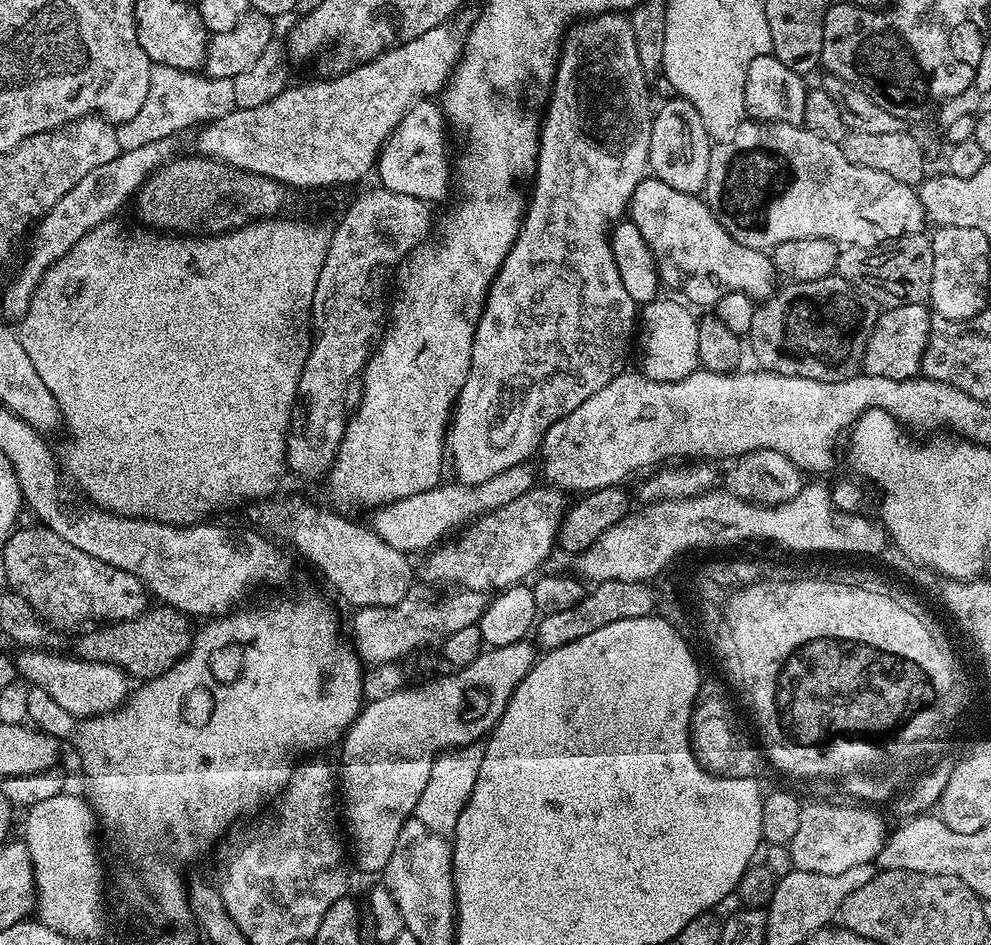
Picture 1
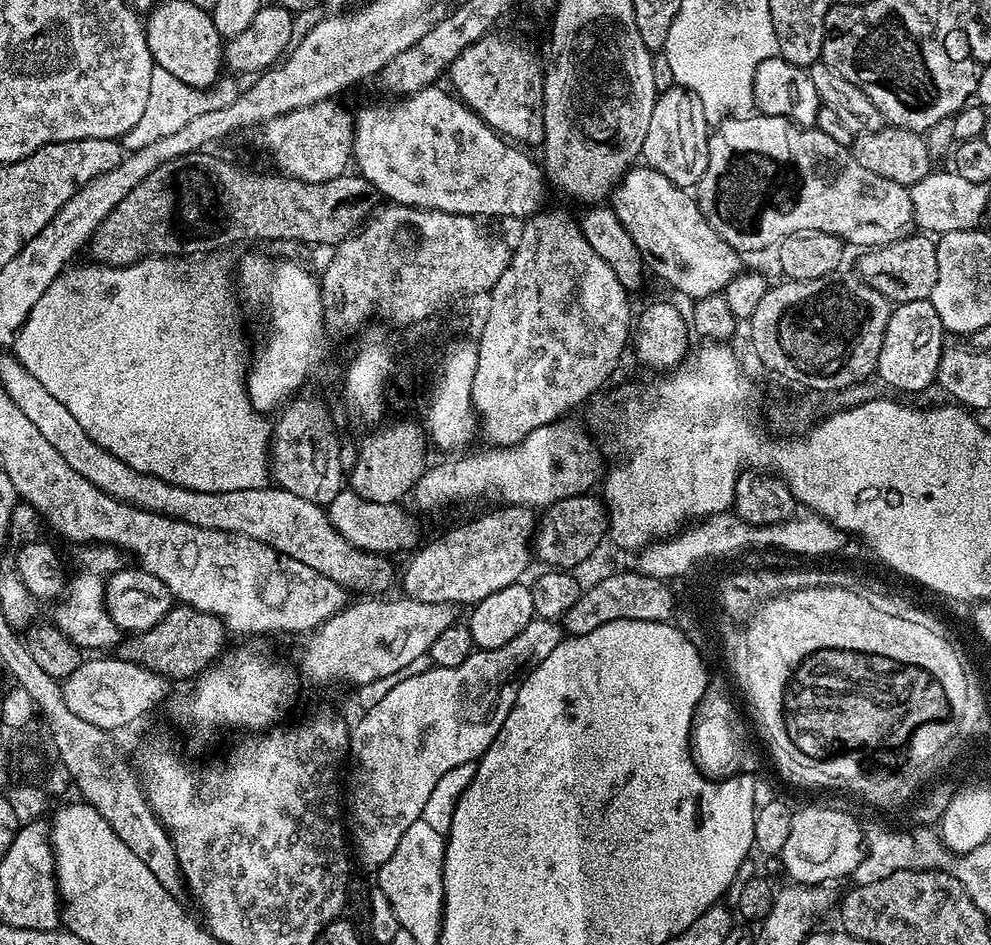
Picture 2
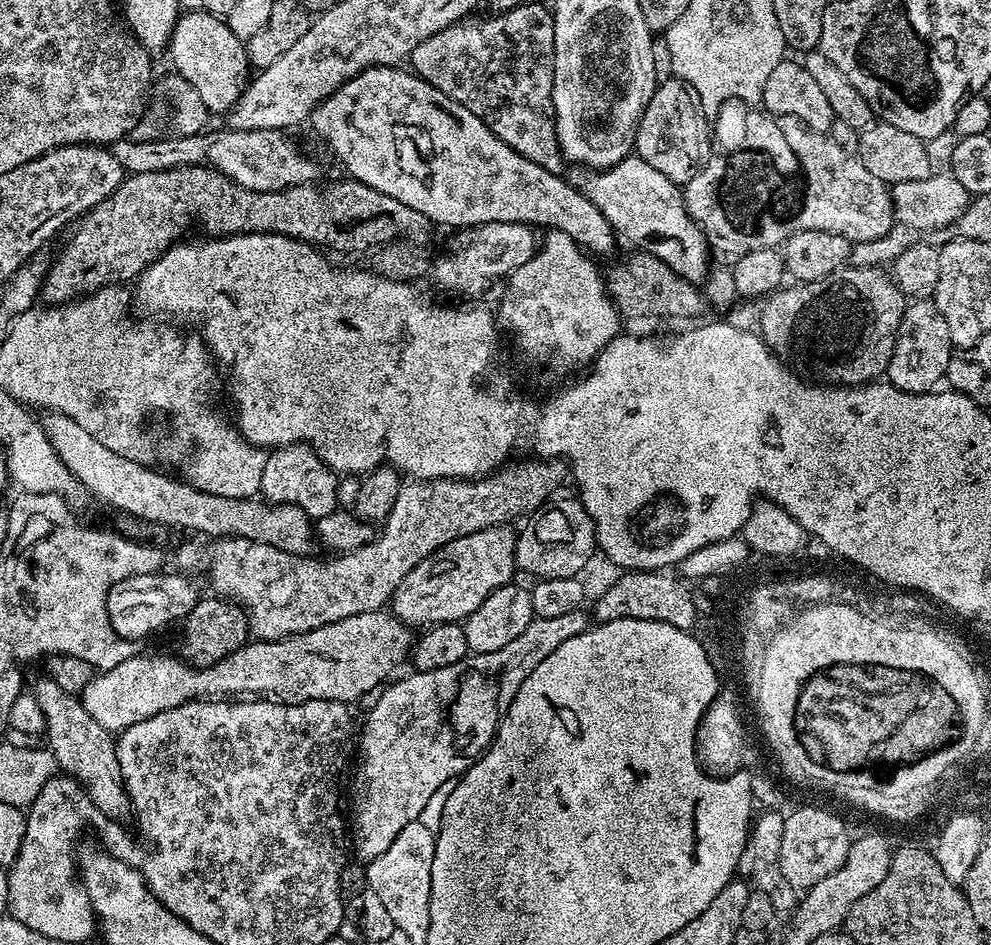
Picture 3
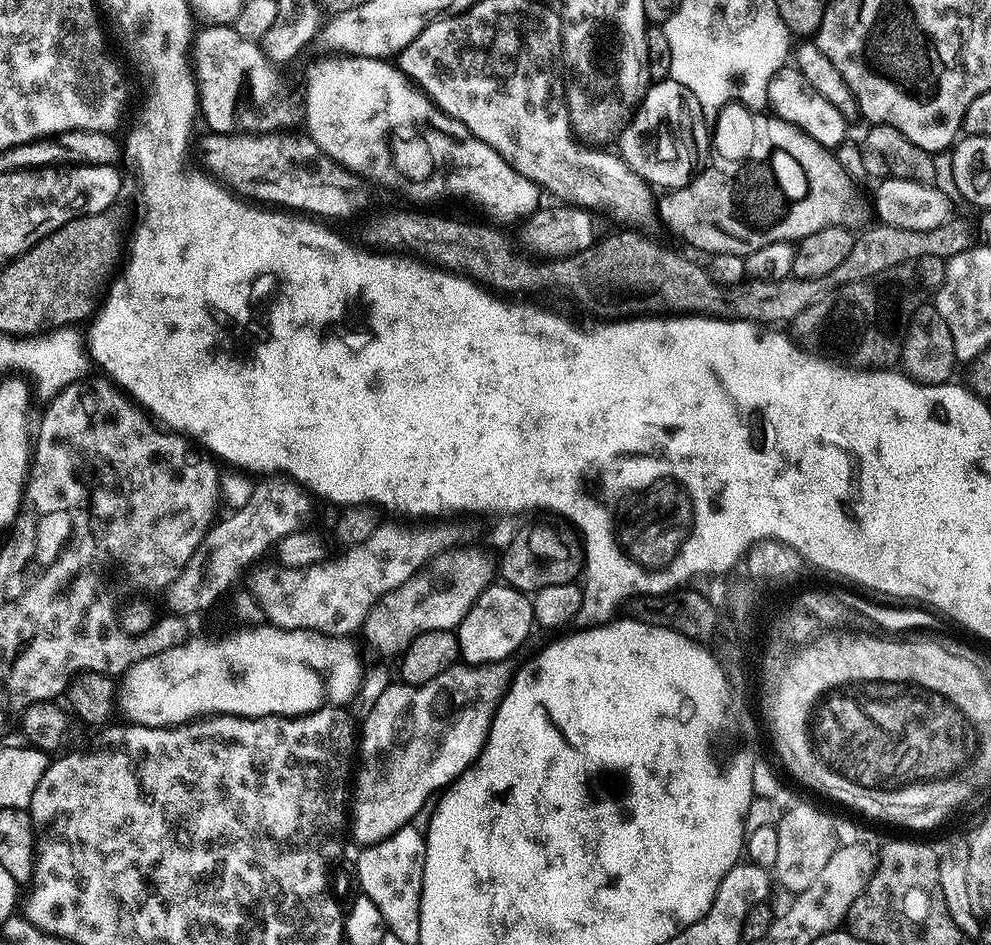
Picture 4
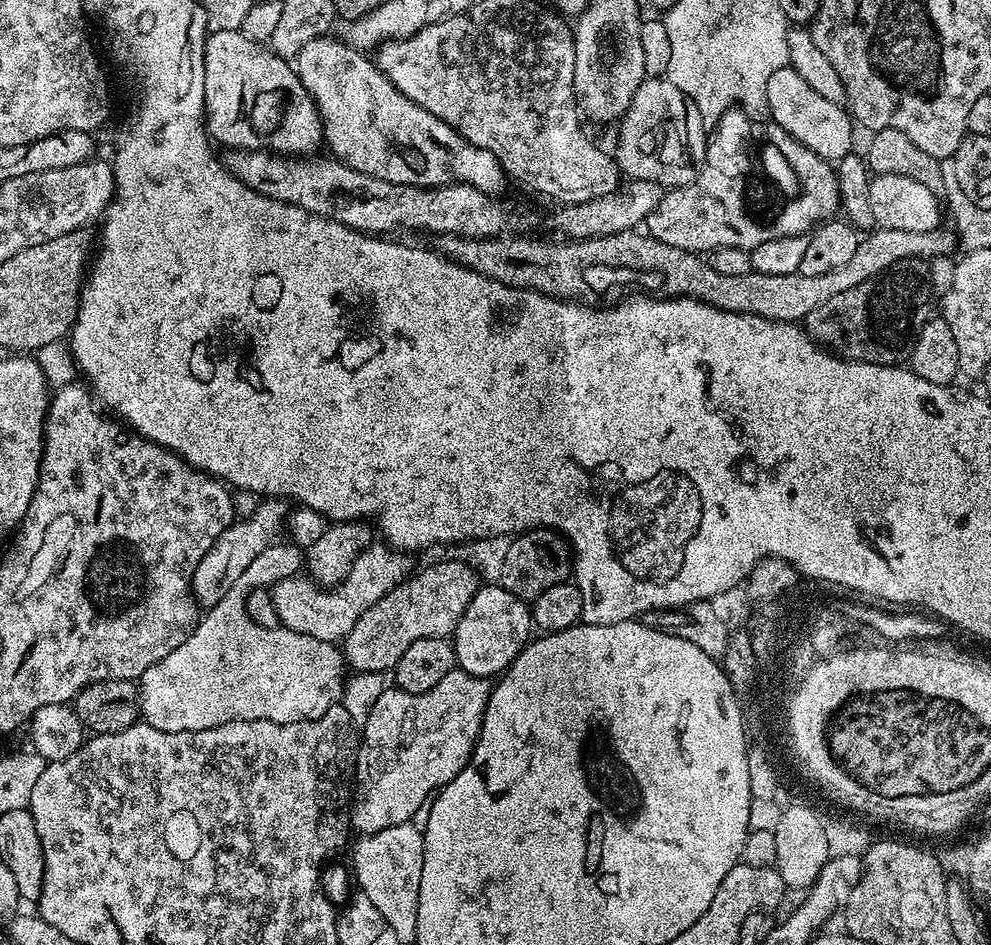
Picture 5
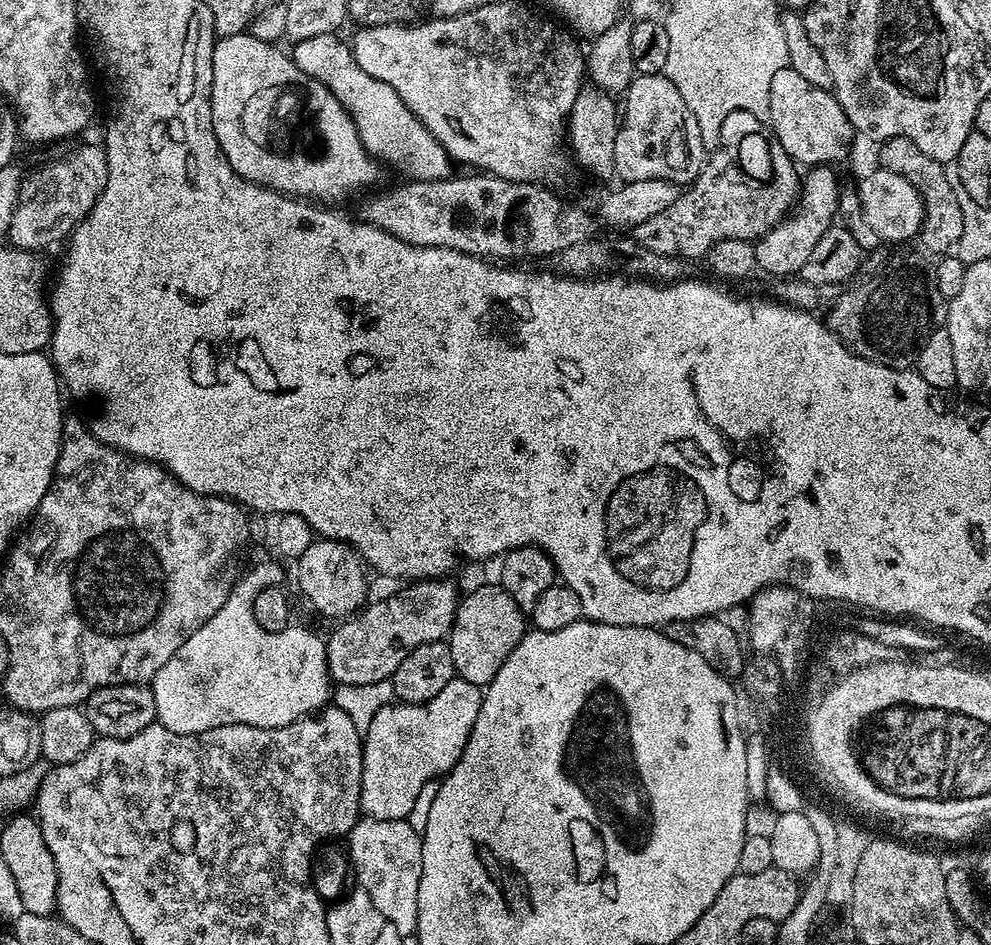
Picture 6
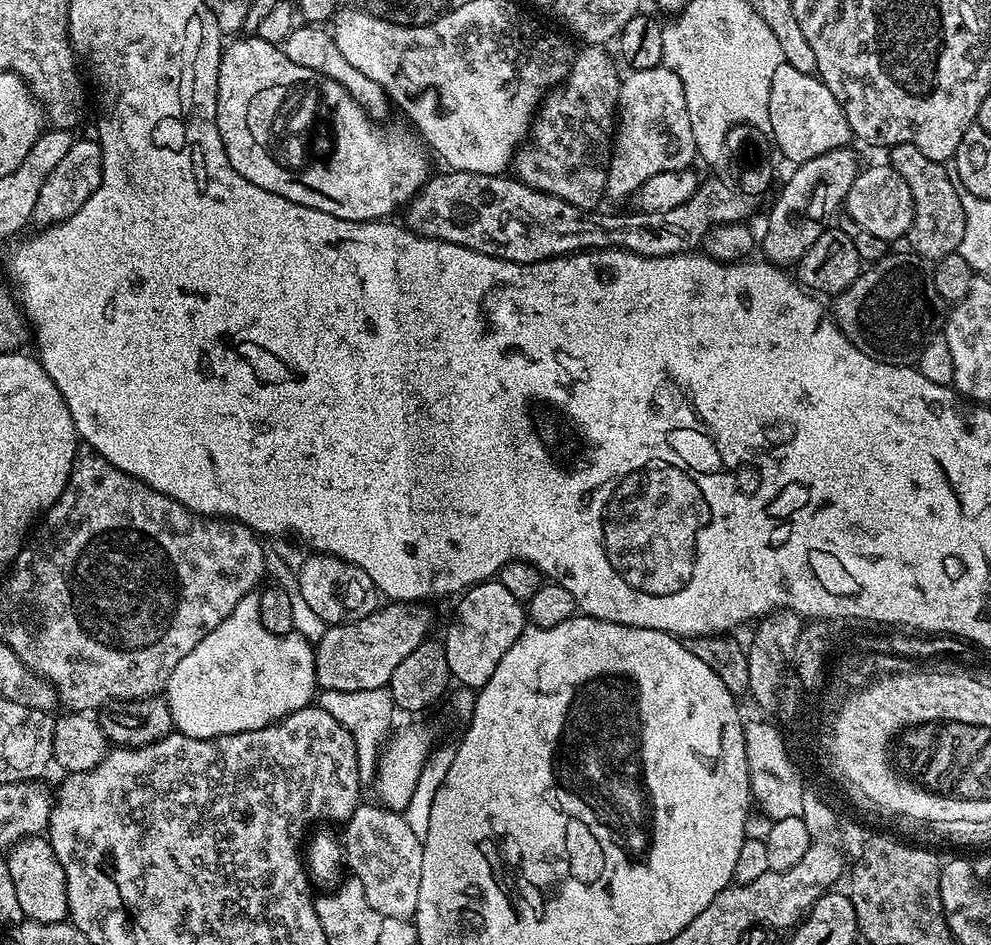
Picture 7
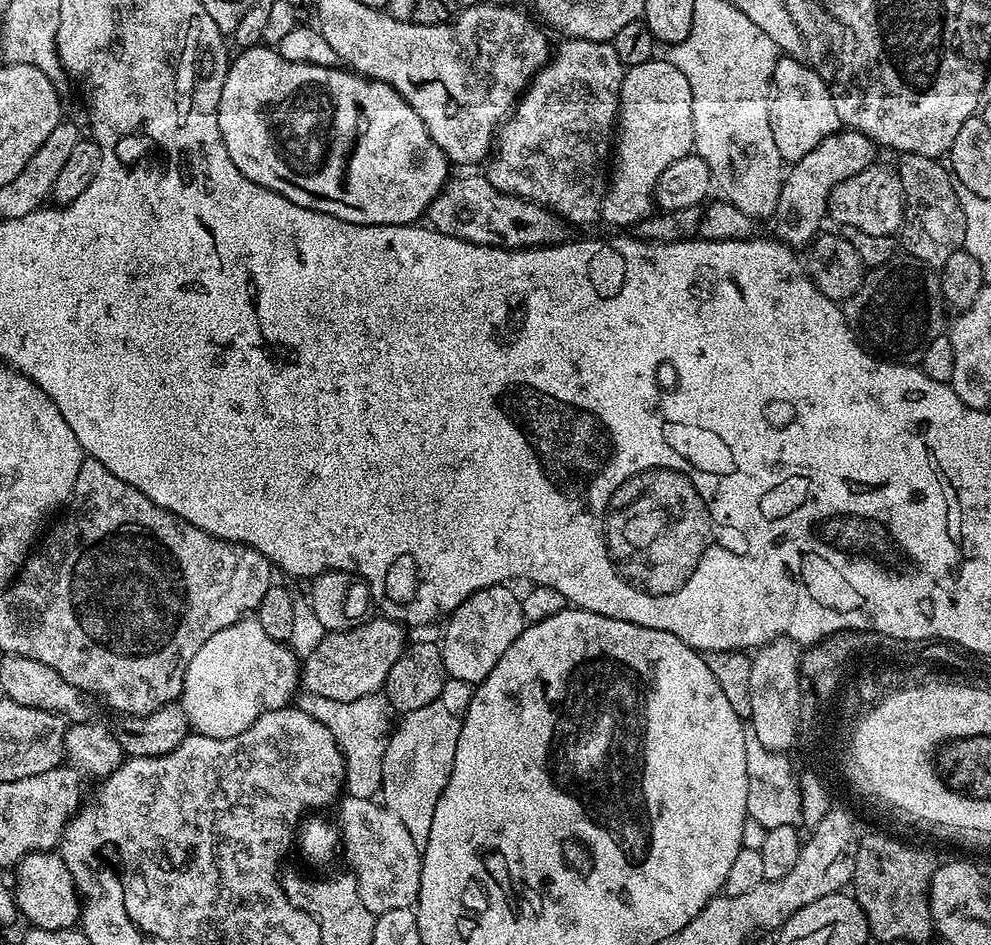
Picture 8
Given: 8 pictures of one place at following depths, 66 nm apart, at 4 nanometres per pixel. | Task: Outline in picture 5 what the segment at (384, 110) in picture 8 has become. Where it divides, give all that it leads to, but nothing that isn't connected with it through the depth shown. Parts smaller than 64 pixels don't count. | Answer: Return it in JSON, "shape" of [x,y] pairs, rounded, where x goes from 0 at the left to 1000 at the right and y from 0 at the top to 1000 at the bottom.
{"shape":[[[218,32],[207,41],[206,44],[206,116],[208,120],[208,134],[210,143],[219,153],[226,153],[232,159],[254,159],[259,156],[258,140],[265,135],[270,135],[274,131],[274,126],[279,123],[279,117],[286,110],[291,110],[295,120],[291,123],[287,135],[291,141],[287,148],[295,152],[300,148],[303,152],[308,152],[308,158],[319,159],[325,152],[325,132],[323,121],[319,117],[314,102],[307,94],[307,88],[299,80],[298,71],[288,60],[280,59],[277,55],[271,53],[266,47],[258,47],[252,40],[248,40],[242,34],[232,32]]]}

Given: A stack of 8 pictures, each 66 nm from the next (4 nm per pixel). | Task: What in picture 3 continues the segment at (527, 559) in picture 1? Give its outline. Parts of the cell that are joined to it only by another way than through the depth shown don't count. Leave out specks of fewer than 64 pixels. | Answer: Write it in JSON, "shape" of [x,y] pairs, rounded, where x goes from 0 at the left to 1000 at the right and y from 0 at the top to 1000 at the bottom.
{"shape":[[[513,554],[494,557],[458,574],[450,574],[438,586],[434,586],[400,622],[394,636],[397,652],[413,662],[455,660],[471,656],[474,649],[482,646],[486,637],[508,618],[518,617],[523,602],[520,593],[522,564]]]}

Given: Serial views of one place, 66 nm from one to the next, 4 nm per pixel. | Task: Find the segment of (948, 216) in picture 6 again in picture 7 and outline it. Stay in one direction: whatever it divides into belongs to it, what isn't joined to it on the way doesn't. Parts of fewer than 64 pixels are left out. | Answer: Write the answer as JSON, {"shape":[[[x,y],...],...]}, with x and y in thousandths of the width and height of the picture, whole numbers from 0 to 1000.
{"shape":[[[901,152],[894,169],[902,180],[906,180],[906,184],[910,184],[910,193],[918,197],[922,231],[914,251],[915,261],[936,277],[950,275],[955,273],[955,269],[966,266],[971,248],[975,248],[975,226],[971,222],[973,207],[962,183],[950,170],[934,167],[934,163],[921,152]]]}

